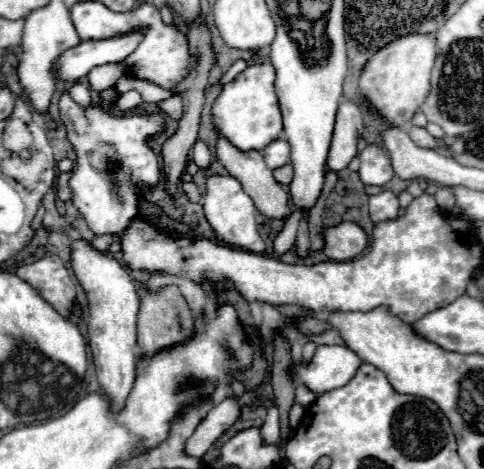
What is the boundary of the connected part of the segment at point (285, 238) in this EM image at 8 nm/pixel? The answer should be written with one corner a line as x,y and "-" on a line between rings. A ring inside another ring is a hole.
294,209
286,221
284,229
278,233
274,239
274,249
272,257
278,259
281,255
288,253
296,241
298,227
304,212
300,209

